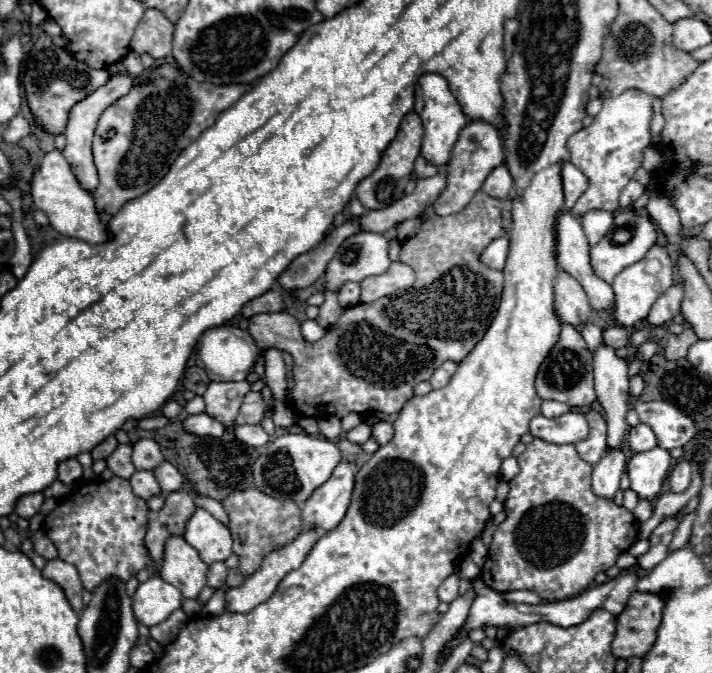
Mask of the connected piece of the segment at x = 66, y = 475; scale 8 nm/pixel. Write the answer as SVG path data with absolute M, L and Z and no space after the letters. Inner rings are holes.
M68 458L64 462L60 462L58 466L58 480L64 484L72 484L76 480L80 480L82 476L82 466L76 458Z

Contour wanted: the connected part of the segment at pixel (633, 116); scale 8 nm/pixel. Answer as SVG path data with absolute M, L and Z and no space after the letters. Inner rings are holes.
M626 90L616 98L606 98L602 102L602 110L594 116L594 122L568 138L566 146L570 152L570 162L588 178L588 190L570 210L576 218L596 208L608 212L618 210L618 196L622 188L634 178L634 172L642 166L644 150L652 144L650 120L652 96L642 90Z

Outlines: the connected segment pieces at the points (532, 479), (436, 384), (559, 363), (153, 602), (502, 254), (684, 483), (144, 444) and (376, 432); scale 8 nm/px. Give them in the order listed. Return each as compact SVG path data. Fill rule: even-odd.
M534 438L526 450L518 456L518 466L520 466L520 472L518 476L510 482L510 492L506 496L506 502L504 502L504 512L506 512L506 520L496 528L494 532L494 542L490 546L490 552L488 552L488 558L484 562L484 568L482 568L482 580L488 588L504 594L504 592L512 592L512 590L536 590L540 594L542 600L564 600L564 598L570 598L570 596L576 596L580 594L584 588L588 588L592 582L594 582L594 576L598 572L606 572L610 566L616 564L616 558L620 556L620 552L626 552L632 542L638 538L638 526L636 526L636 520L632 516L632 512L628 512L626 508L622 506L616 506L614 502L604 502L602 498L596 498L596 494L592 494L592 488L590 488L590 472L592 472L592 466L588 466L588 462L584 462L578 452L576 452L576 446L574 444L550 444L550 442L544 442L540 438Z
M444 362L440 368L436 368L436 372L434 372L432 378L430 378L432 388L444 388L444 386L450 382L450 378L454 376L456 368L458 368L456 362Z
M562 326L560 340L550 350L548 358L542 362L536 376L536 392L542 400L556 400L570 404L572 408L586 408L596 402L594 378L592 378L592 354L586 348L584 338L574 326Z
M150 576L138 586L132 598L132 610L138 622L144 626L156 626L164 622L182 604L182 594L172 584L164 582L160 576Z
M506 236L492 240L482 254L482 262L486 266L492 266L494 270L502 270L504 262L506 262L506 256L508 256L508 246L510 246L510 242L508 242Z
M688 460L676 462L672 472L670 472L670 488L672 488L672 492L684 492L688 488L690 480L692 480L690 462Z
M144 438L134 444L132 462L136 470L156 470L164 462L164 456L160 452L160 446L154 440Z
M378 422L374 428L372 428L372 436L376 438L376 442L380 446L388 444L390 438L392 438L392 424L390 422Z

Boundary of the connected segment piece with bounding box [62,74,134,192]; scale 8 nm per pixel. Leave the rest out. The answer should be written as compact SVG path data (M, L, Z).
M122 74L122 76L112 76L108 80L106 86L102 86L100 90L92 92L88 98L84 98L84 102L78 102L74 108L72 108L72 114L70 114L70 120L68 120L68 128L66 128L66 148L64 148L64 158L66 162L70 164L76 180L80 182L80 186L88 192L94 192L96 186L98 186L98 174L96 174L96 166L92 162L92 136L94 136L94 128L96 128L96 122L100 118L100 114L110 106L114 104L118 98L126 96L130 92L130 88L134 86L132 78L128 74Z

